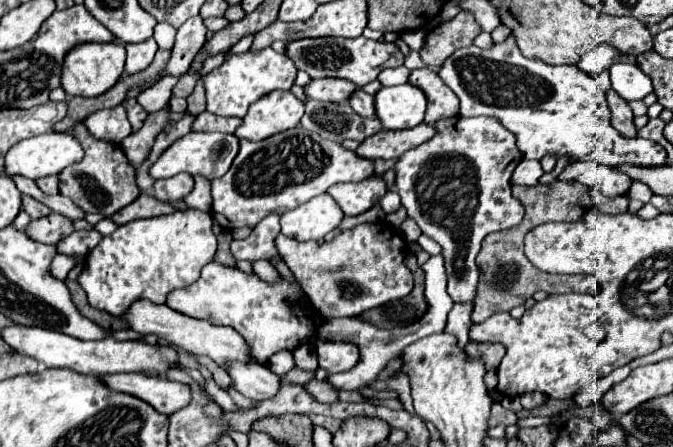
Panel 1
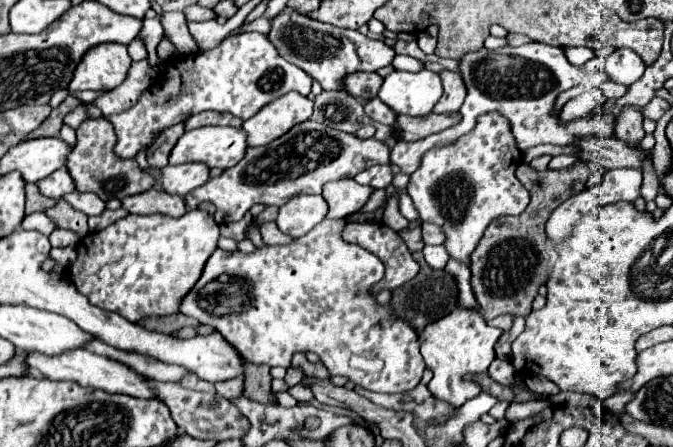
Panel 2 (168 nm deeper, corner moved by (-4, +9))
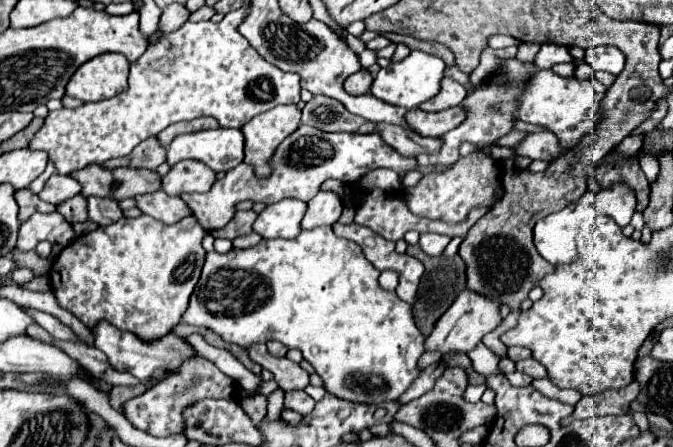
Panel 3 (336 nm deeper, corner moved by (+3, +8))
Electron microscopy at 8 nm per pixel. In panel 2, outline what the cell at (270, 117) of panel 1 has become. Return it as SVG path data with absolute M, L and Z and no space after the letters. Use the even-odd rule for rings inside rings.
M288 92L278 100L272 100L262 108L262 112L254 114L244 122L244 130L248 134L250 146L264 146L274 138L286 134L294 124L300 124L312 116L312 100L304 98L298 92Z

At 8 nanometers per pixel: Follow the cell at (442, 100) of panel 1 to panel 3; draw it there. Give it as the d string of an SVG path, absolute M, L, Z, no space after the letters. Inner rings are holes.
M445 77L443 83L441 83L441 91L431 101L425 101L423 105L419 105L419 109L423 109L423 111L443 111L443 109L459 105L465 97L467 97L465 87L459 85L457 81Z

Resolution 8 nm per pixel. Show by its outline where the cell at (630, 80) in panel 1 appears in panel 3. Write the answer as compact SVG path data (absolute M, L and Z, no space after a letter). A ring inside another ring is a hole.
M607 45L585 49L583 61L591 65L593 71L609 71L613 75L619 75L625 67L625 55L619 49Z

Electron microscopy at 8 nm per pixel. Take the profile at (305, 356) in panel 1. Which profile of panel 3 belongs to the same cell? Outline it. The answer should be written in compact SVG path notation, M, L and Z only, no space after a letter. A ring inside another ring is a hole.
M277 389L269 395L269 409L267 409L267 415L265 415L264 421L275 421L281 417L281 411L283 411L283 391Z

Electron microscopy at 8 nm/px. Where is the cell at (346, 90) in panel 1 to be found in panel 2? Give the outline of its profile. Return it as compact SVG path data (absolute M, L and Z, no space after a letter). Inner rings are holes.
M352 72L342 80L342 88L354 98L374 98L382 86L382 78L376 72Z

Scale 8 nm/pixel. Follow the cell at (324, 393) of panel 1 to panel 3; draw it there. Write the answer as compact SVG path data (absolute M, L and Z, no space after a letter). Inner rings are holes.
M287 391L285 393L285 407L291 409L291 411L297 411L301 415L313 411L315 407L315 399L311 399L305 391Z

